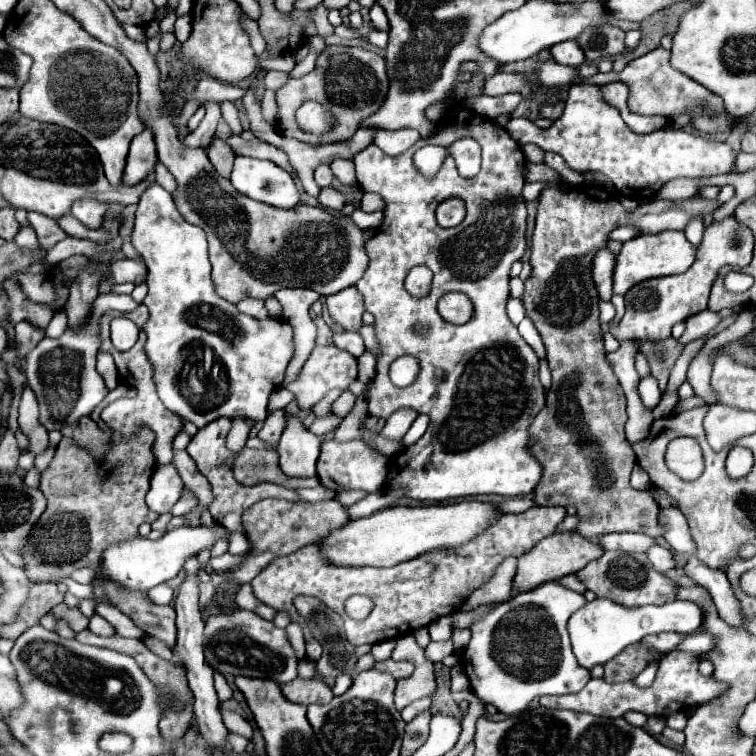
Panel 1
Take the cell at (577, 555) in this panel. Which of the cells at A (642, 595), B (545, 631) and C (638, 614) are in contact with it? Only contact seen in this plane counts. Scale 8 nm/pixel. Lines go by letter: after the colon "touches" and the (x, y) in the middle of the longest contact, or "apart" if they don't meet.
A: touches (589, 562)
B: touches (538, 586)
C: apart

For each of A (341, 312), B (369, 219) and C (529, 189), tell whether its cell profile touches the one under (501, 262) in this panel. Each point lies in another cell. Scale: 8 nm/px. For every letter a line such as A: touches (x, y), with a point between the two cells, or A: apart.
A: touches (362, 297)
B: touches (382, 220)
C: touches (520, 193)

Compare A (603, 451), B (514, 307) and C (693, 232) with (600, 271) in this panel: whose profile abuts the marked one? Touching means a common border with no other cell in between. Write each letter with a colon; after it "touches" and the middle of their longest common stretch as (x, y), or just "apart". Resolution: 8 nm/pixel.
A: touches (592, 276)
B: apart
C: apart

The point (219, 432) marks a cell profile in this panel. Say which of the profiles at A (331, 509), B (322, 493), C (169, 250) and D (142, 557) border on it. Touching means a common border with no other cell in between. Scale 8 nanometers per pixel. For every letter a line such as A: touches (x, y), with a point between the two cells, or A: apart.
A: touches (262, 500)
B: touches (299, 495)
C: touches (215, 419)
D: touches (221, 524)

